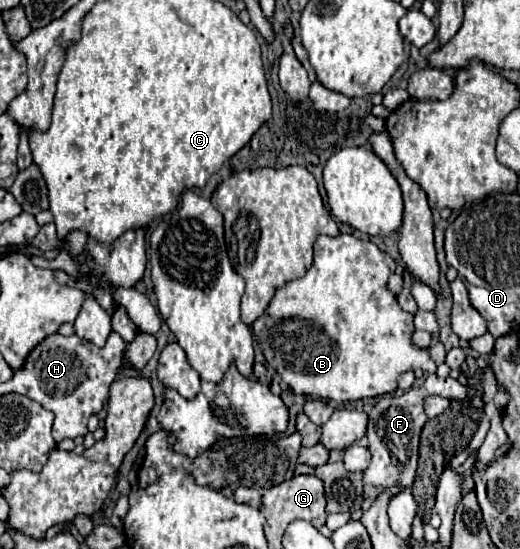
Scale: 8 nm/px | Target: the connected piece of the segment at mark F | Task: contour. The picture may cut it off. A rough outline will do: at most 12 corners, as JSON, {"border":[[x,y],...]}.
{"border":[[428,375],[416,391],[370,411],[366,485],[412,487],[422,401],[468,401],[452,377]]}

